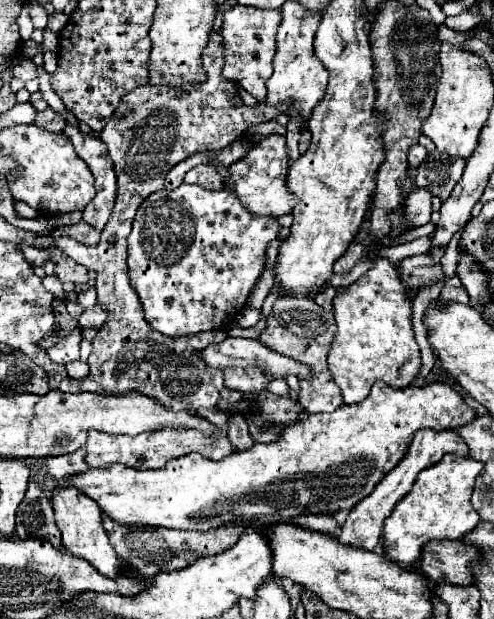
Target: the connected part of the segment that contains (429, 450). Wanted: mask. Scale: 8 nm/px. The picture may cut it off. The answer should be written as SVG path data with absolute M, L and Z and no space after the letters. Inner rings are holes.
M431 428L417 430L415 438L413 438L407 454L399 462L399 466L395 466L395 470L391 470L391 474L387 474L387 478L383 478L383 482L379 482L379 486L375 486L375 490L367 498L363 498L359 504L355 504L351 508L345 524L341 526L341 534L337 536L337 540L343 546L355 546L355 548L363 548L363 550L375 550L375 546L381 540L383 520L391 514L391 510L397 504L397 500L401 500L411 490L417 474L423 468L429 468L431 464L437 464L445 454L457 454L461 458L469 456L467 444L463 442L463 438L455 430L431 430Z

